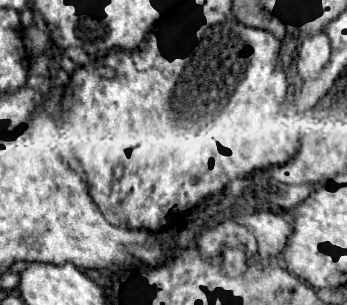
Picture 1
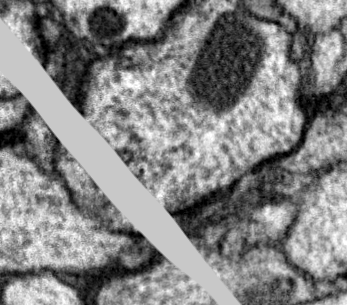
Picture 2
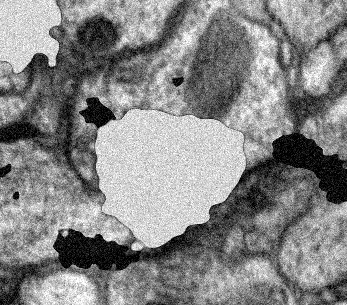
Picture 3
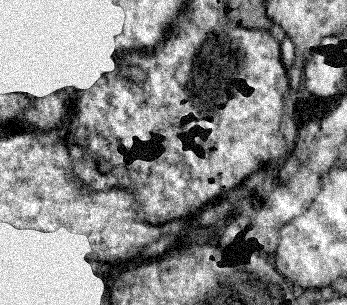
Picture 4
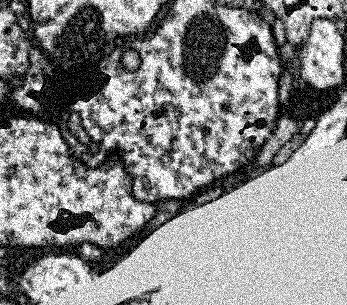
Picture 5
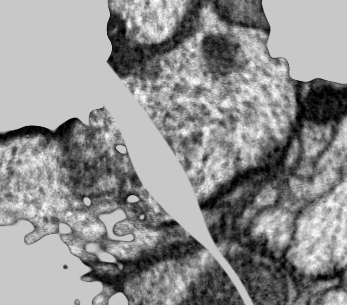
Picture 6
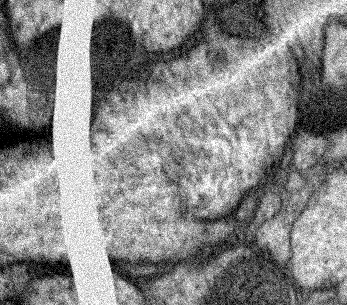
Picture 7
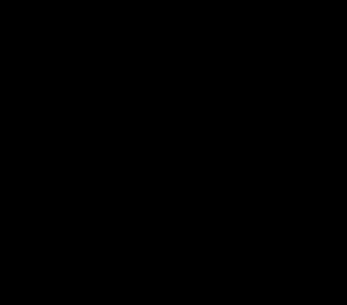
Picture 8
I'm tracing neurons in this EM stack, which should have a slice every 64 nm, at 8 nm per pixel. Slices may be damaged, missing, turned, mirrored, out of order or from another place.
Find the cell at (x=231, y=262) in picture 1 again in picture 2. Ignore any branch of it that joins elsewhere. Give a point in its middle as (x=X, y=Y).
(x=233, y=246)

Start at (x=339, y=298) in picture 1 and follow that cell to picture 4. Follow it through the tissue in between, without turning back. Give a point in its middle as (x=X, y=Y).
(x=308, y=297)

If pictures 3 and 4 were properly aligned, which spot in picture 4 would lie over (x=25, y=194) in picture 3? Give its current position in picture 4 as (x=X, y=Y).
(x=18, y=195)

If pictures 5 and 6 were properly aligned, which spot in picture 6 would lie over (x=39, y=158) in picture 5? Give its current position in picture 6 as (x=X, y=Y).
(x=32, y=181)

